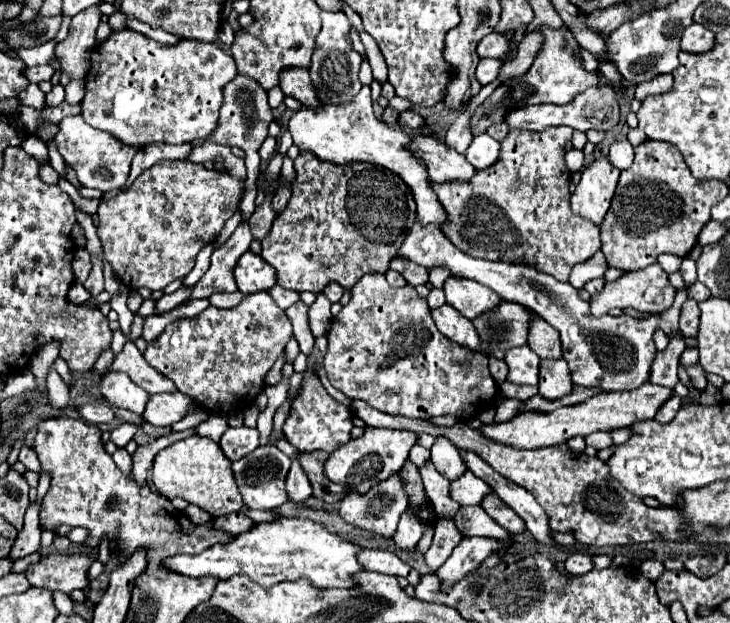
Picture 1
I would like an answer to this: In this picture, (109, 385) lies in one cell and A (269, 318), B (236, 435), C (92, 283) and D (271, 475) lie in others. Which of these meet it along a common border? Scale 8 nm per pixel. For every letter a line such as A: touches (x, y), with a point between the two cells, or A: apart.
A: apart
B: apart
C: apart
D: apart

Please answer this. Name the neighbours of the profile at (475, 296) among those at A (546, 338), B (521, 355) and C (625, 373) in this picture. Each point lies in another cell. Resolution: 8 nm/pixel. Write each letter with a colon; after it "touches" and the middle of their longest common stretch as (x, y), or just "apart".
A: apart
B: apart
C: touches (478, 282)

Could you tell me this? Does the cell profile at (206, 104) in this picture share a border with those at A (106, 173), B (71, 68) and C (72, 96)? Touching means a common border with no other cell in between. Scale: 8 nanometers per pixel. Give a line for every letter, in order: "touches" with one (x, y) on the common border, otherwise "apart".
A: touches (107, 132)
B: touches (89, 62)
C: touches (84, 92)

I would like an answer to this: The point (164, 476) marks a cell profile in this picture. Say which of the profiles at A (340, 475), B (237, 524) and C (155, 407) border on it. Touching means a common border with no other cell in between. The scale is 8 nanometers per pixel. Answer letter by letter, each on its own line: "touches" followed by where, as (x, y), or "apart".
A: apart
B: touches (226, 514)
C: apart

